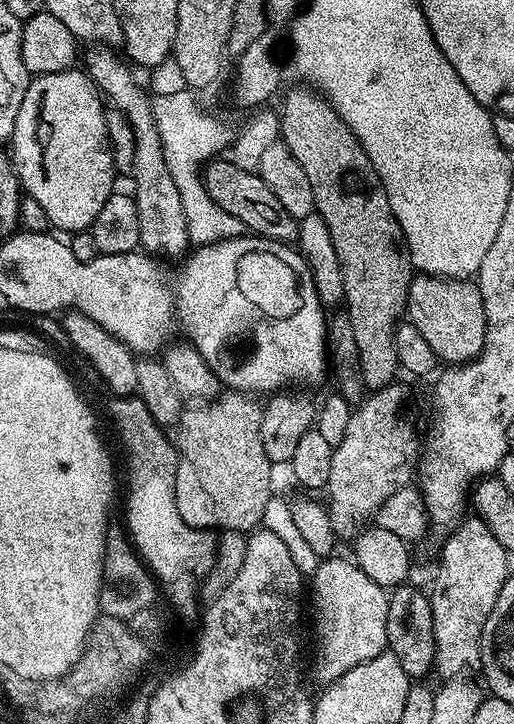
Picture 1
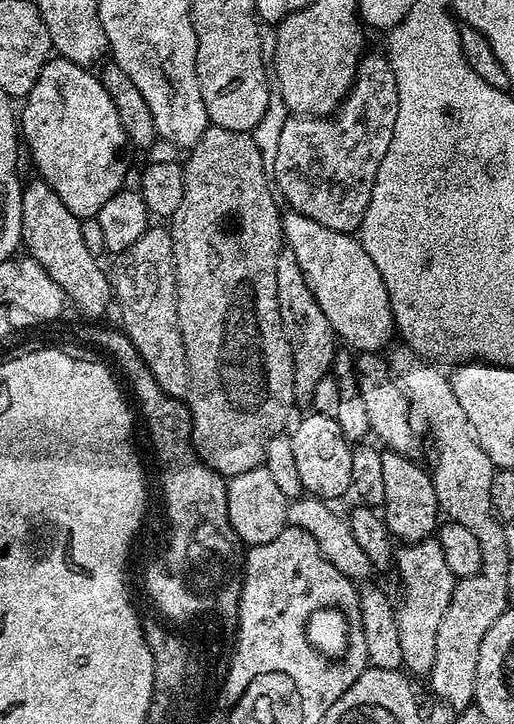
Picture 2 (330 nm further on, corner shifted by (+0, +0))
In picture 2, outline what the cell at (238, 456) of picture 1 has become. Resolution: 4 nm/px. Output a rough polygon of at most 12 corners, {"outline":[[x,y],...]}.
{"outline":[[209,126],[170,217],[186,403],[231,478],[289,427],[282,208]]}

